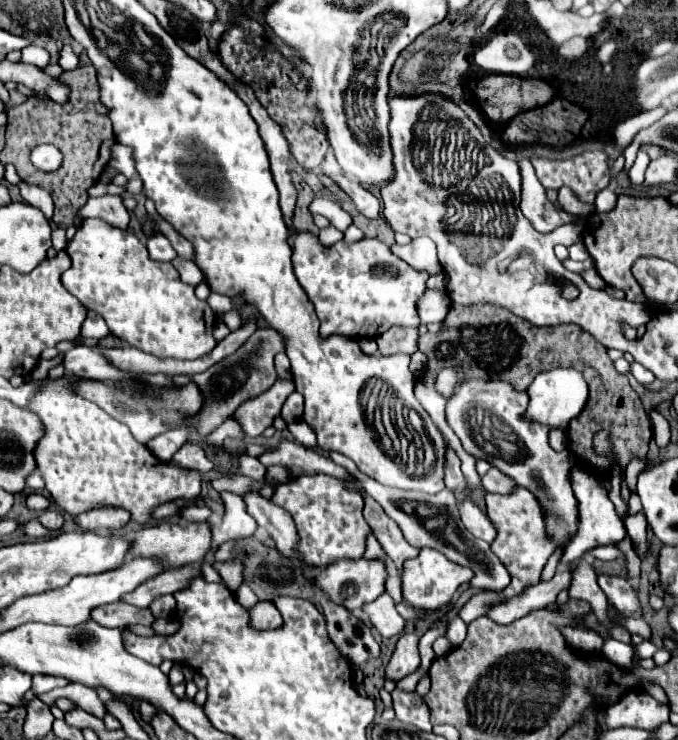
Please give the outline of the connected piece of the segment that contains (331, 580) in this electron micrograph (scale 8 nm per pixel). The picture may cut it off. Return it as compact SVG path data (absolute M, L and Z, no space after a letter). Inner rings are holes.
M361 558L359 562L341 560L341 562L335 562L333 566L323 568L321 574L313 578L313 586L317 586L317 590L321 590L331 602L345 606L347 610L355 610L367 602L373 602L379 594L385 592L383 588L385 578L387 578L387 570L385 570L385 564L379 560L365 560L365 558Z

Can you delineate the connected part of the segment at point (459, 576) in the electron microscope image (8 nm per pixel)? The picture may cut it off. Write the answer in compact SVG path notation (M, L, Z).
M421 550L417 558L405 562L401 578L403 578L403 598L409 604L423 610L437 610L451 602L457 588L473 578L473 572L469 568L461 568L459 564L451 562L445 554L437 550Z

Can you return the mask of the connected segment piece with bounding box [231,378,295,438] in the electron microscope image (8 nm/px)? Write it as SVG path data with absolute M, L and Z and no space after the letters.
M277 380L269 392L243 402L231 418L235 418L247 436L261 436L265 428L273 424L273 418L281 412L285 398L295 390L293 380Z

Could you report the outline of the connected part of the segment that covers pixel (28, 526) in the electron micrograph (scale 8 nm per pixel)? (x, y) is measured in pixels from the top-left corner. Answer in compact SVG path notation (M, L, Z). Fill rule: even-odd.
M37 520L25 522L23 532L25 532L25 536L29 536L29 538L37 538L37 540L41 540L41 538L47 538L47 536L49 536L49 530L43 530L43 526L41 526Z

